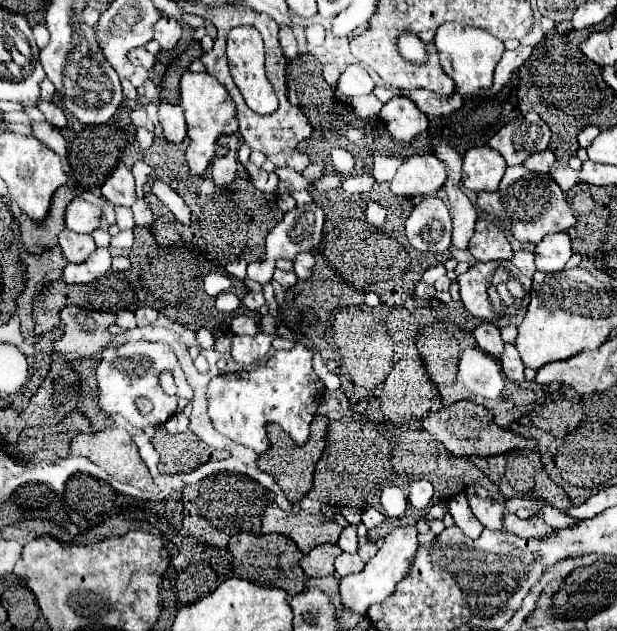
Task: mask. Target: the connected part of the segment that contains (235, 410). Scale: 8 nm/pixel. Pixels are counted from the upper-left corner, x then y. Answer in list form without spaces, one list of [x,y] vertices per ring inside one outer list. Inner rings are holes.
[[[296,344],[288,352],[276,352],[266,364],[250,372],[240,370],[229,353],[221,354],[217,361],[220,374],[210,380],[207,389],[207,414],[214,428],[222,436],[262,454],[270,448],[264,426],[276,422],[296,442],[296,446],[304,446],[310,422],[326,390],[314,372],[312,352],[302,344]]]

